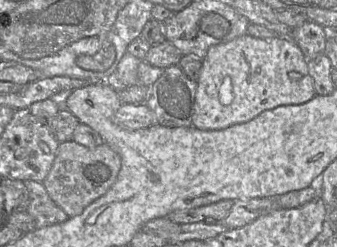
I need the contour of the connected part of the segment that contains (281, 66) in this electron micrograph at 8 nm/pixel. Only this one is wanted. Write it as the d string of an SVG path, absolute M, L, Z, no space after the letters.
M245 34L211 46L202 59L196 83L192 126L199 130L225 129L266 110L304 104L316 95L307 57L290 37L281 36L259 39Z

